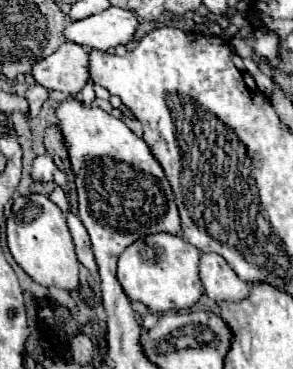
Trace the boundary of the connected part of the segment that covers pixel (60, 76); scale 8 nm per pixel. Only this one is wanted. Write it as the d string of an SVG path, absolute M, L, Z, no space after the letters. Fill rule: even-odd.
M64 42L54 54L32 66L32 78L48 90L74 96L88 80L88 52L74 42Z

